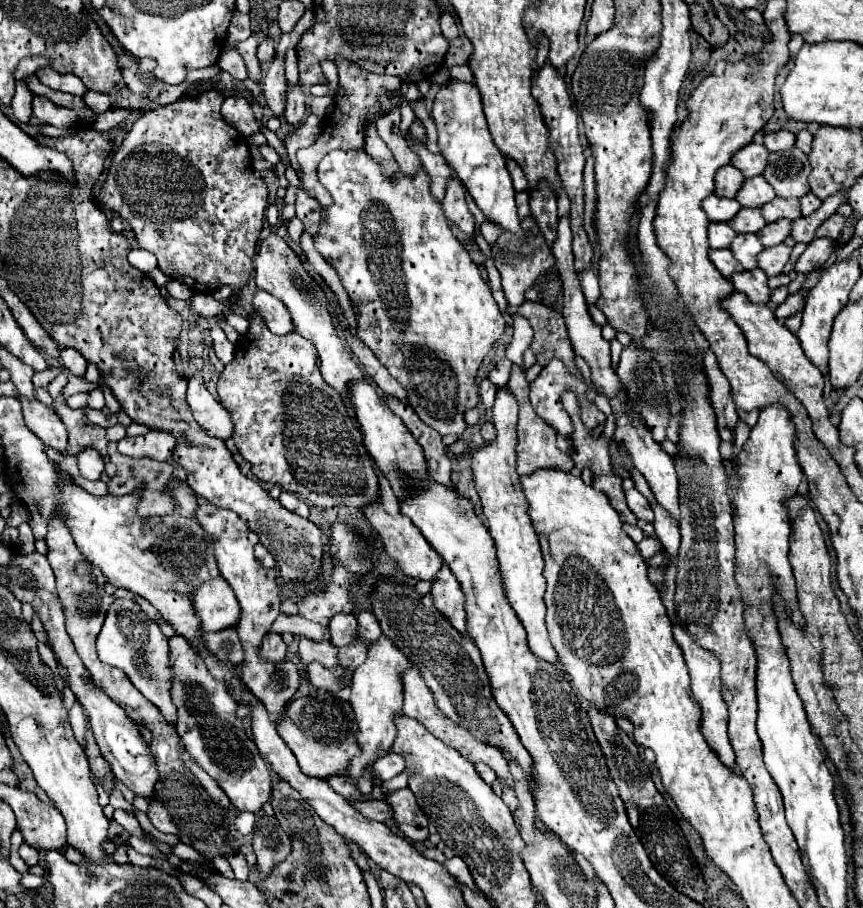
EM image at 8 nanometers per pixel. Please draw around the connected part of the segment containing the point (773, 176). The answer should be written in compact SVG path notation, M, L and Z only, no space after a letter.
M793 147L789 151L771 153L763 177L769 181L769 185L775 189L779 197L801 199L803 195L809 193L807 183L809 171L811 165L807 161L807 155L801 153L797 147Z

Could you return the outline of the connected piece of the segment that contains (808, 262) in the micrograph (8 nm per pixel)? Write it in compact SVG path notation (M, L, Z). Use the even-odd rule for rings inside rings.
M813 239L807 245L807 249L803 251L803 255L797 259L795 271L809 273L813 269L823 267L825 261L829 259L829 255L833 253L833 245L835 245L835 241L831 241L831 239Z

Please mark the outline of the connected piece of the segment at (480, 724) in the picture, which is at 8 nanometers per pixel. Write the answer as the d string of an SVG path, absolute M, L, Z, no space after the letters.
M391 581L379 583L371 593L371 601L383 635L393 639L397 647L409 657L409 661L421 671L425 683L435 695L437 707L449 719L469 729L473 737L509 753L527 775L531 771L531 755L521 745L509 717L497 707L475 643L449 625L449 621L433 607L431 595L419 597L409 585L397 585Z

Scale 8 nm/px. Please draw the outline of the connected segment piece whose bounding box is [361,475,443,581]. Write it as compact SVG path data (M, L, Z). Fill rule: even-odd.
M381 475L379 479L379 501L377 503L371 503L369 507L363 507L363 515L369 519L369 523L373 525L373 529L381 535L383 543L385 543L385 549L387 549L387 555L399 565L399 569L411 577L411 579L421 579L421 581L435 581L437 577L437 571L441 569L443 565L443 559L439 557L439 553L427 543L427 539L421 535L421 531L413 525L411 519L407 519L405 515L401 515L399 511L399 501L395 499L393 491L391 491L391 485L389 481Z

